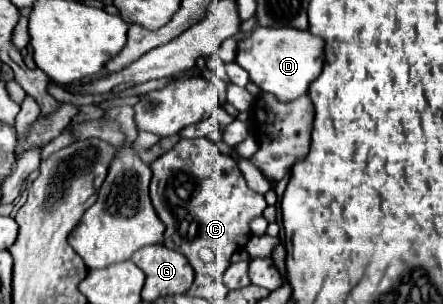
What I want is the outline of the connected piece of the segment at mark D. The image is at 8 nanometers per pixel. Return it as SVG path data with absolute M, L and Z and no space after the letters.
M258 27L248 39L238 43L236 63L248 71L250 81L262 91L288 103L304 95L308 85L320 75L324 65L324 41L310 31L292 27Z

